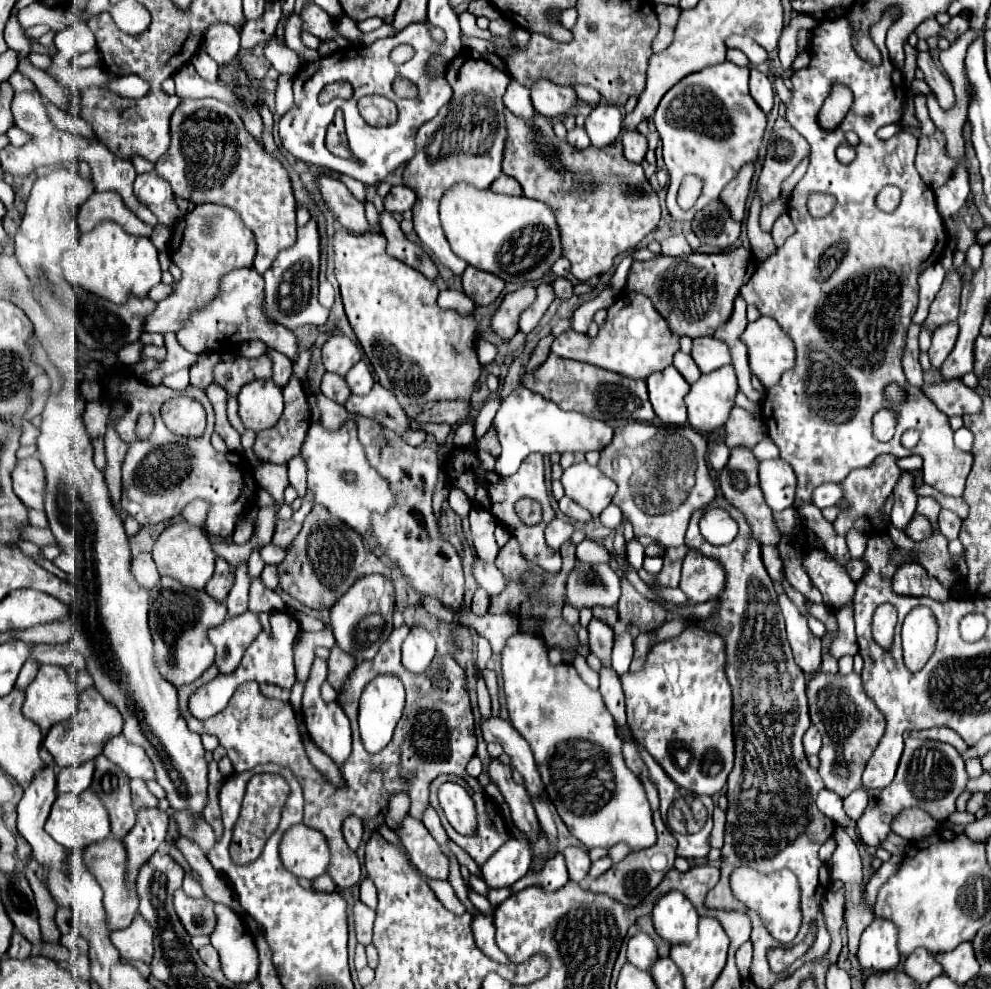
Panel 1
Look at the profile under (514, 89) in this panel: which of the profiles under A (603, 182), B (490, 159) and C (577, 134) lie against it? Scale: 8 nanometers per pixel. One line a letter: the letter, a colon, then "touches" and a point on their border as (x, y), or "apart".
A: touches (519, 116)
B: touches (504, 93)
C: apart

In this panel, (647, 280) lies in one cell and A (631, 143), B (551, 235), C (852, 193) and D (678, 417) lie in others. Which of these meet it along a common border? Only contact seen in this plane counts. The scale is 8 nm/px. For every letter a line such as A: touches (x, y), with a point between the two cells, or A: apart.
A: apart
B: apart
C: touches (748, 279)
D: apart

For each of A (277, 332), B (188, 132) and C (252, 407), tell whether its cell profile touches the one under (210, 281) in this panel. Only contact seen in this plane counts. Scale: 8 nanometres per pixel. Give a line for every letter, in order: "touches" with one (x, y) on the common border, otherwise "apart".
A: touches (214, 295)
B: touches (242, 222)
C: apart

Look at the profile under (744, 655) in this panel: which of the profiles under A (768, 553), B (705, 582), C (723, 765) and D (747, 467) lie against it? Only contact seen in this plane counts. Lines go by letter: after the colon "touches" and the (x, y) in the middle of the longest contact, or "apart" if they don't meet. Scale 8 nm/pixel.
A: touches (764, 565)
B: touches (718, 560)
C: touches (731, 697)
D: touches (742, 514)

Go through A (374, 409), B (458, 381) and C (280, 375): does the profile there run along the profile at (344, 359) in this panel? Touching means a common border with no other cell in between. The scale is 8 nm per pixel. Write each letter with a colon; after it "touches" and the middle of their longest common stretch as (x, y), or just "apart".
A: apart
B: touches (361, 347)
C: apart

